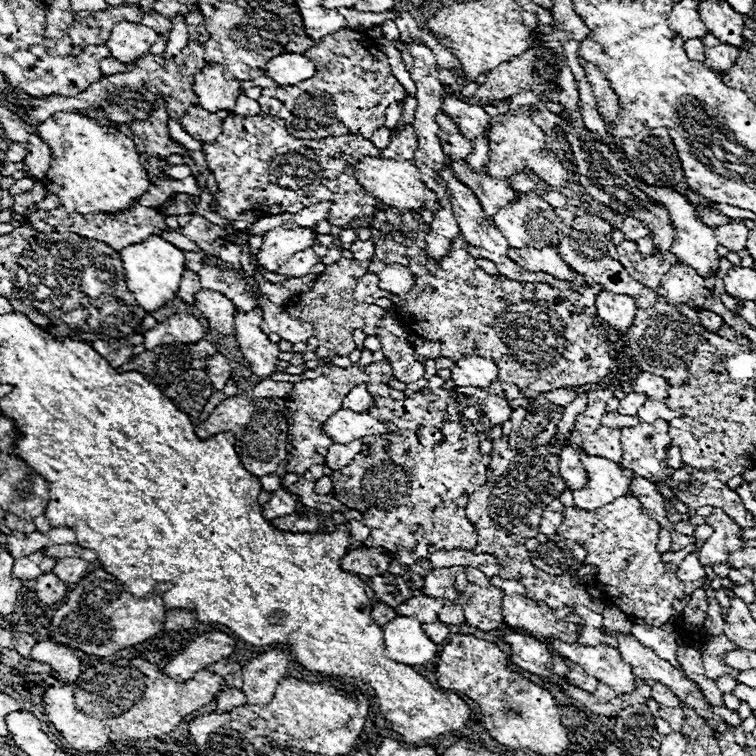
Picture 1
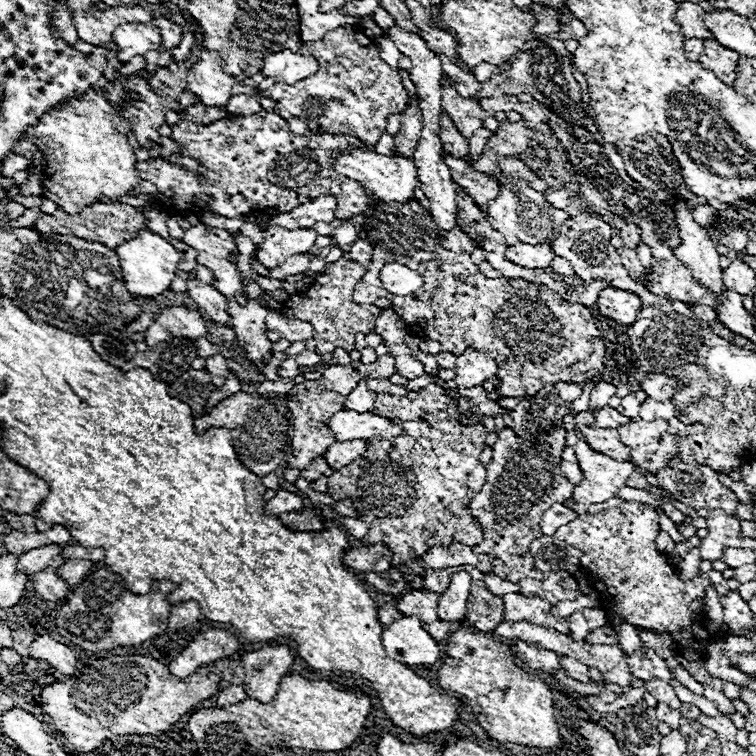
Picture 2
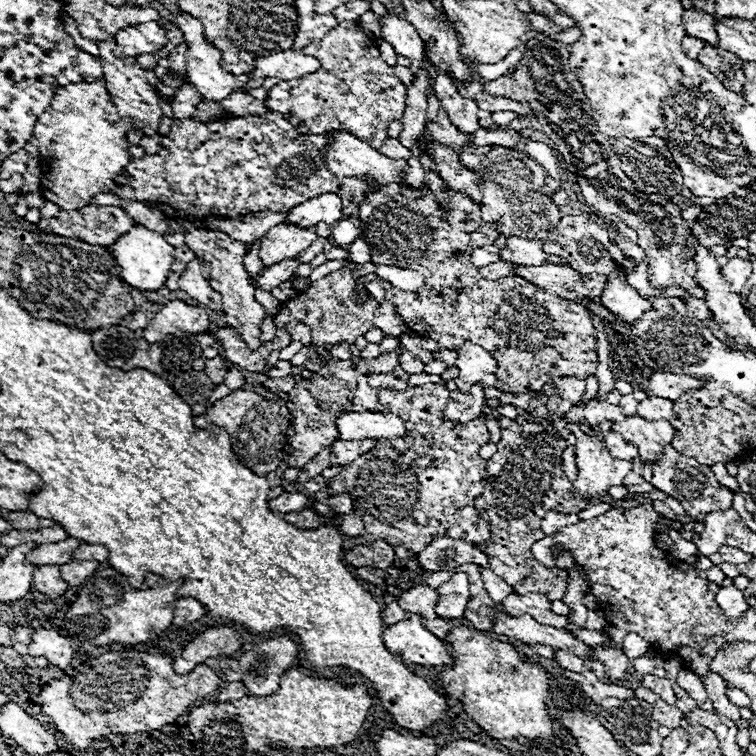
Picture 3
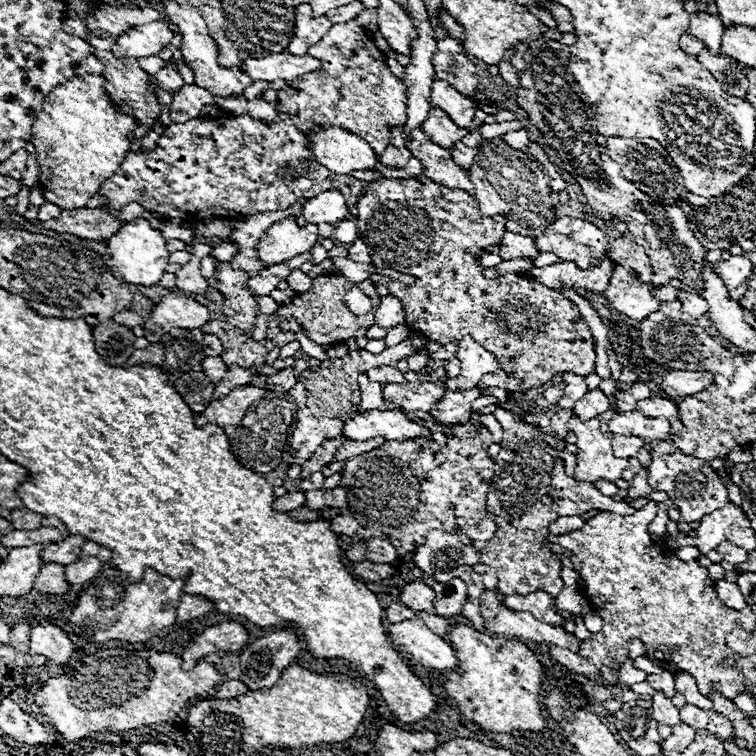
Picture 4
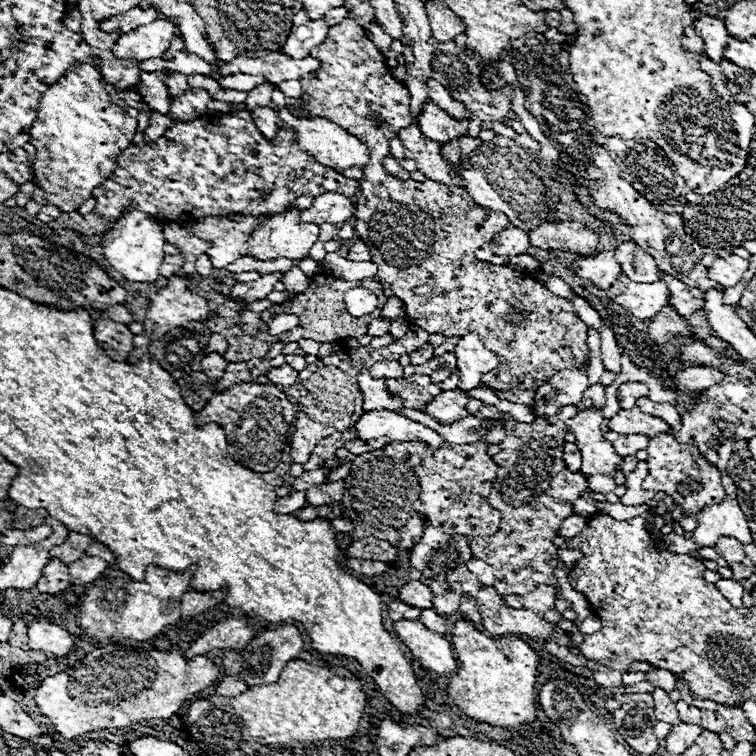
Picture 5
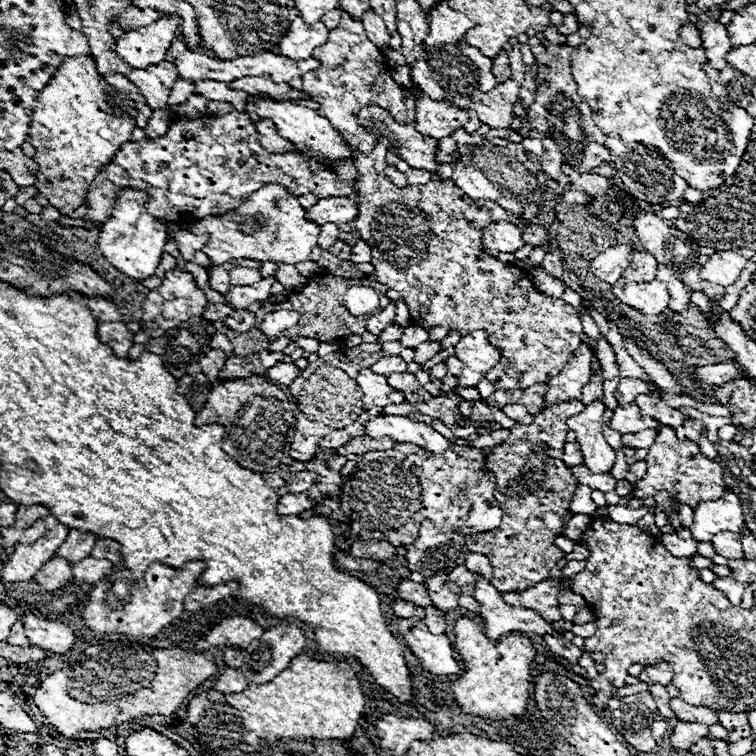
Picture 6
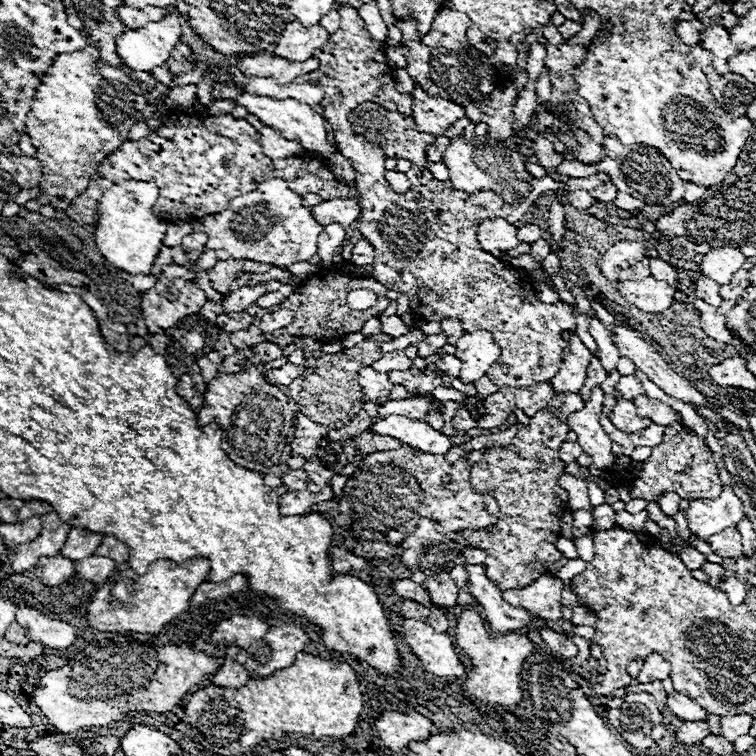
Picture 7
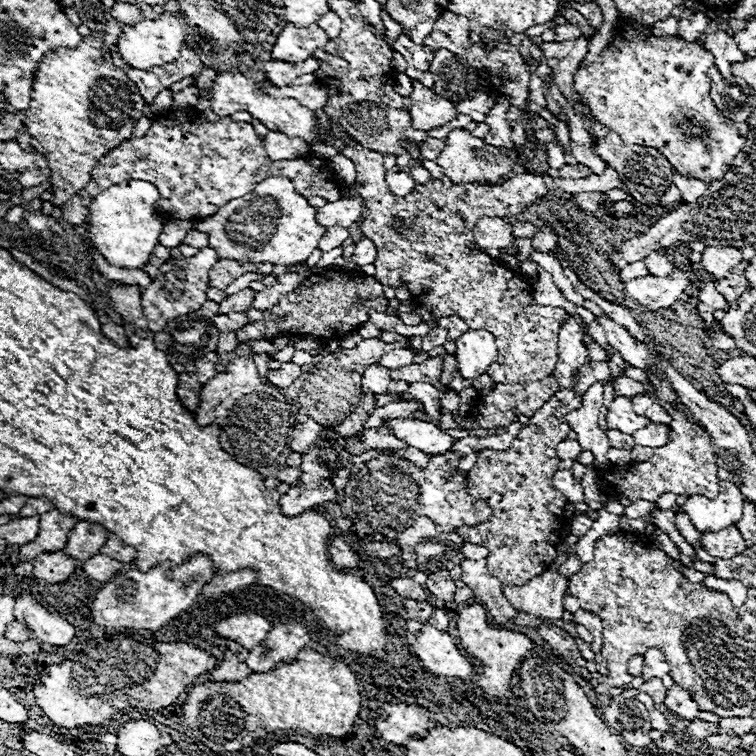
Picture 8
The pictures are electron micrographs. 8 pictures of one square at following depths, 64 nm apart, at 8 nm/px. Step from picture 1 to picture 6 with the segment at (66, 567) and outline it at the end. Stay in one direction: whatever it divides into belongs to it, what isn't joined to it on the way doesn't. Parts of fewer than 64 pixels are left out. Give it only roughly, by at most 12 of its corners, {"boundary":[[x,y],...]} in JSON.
{"boundary":[[88,556],[72,564],[74,580],[94,584],[110,572],[112,562]]}

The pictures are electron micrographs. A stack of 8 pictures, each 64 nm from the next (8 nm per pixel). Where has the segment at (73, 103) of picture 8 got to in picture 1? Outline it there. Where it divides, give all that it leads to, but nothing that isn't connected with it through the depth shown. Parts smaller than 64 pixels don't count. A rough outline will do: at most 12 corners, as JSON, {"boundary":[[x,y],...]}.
{"boundary":[[82,112],[38,126],[68,212],[126,210],[150,186],[130,134]]}

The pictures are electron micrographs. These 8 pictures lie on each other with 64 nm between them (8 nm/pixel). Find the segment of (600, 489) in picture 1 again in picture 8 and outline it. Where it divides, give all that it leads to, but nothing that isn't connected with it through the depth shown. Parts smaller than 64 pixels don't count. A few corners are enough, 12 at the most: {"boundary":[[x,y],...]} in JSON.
{"boundary":[[602,382],[582,394],[582,406],[564,414],[578,434],[582,450],[590,450],[606,466],[608,436],[598,420],[604,410]]}

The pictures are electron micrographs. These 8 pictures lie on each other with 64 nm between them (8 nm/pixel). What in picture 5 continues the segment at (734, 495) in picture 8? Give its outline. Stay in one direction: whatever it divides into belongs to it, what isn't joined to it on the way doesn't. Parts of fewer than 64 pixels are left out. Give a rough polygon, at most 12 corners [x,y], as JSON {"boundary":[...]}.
{"boundary":[[736,498],[704,506],[692,532],[696,546],[714,546],[720,534],[752,542]]}

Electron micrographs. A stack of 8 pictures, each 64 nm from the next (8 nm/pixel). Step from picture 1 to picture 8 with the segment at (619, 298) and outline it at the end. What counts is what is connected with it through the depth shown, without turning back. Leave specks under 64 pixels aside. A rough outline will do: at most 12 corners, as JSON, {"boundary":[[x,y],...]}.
{"boundary":[[674,268],[624,282],[626,296],[650,310],[670,308],[692,280]]}

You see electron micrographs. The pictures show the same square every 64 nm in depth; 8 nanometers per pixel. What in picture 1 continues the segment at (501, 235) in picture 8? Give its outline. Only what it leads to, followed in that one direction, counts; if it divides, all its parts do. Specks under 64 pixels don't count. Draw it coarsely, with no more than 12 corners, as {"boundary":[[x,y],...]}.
{"boundary":[[508,248],[508,258],[530,272],[570,280],[556,248]]}

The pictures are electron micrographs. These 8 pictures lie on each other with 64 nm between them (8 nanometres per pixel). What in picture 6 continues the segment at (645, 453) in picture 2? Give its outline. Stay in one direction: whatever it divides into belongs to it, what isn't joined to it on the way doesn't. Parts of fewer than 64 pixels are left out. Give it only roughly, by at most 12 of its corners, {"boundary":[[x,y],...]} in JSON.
{"boundary":[[636,404],[618,406],[610,428],[622,434],[660,426]]}

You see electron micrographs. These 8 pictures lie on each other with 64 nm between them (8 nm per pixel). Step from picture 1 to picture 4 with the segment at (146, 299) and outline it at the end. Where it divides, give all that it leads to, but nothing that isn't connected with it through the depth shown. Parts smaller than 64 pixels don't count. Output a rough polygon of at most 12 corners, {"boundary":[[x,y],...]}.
{"boundary":[[142,216],[106,240],[130,284],[156,286],[168,264],[166,240]]}

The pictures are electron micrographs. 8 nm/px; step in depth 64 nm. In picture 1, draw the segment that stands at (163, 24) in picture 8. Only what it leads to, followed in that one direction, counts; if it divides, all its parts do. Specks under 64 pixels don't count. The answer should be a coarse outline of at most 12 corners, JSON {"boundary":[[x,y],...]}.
{"boundary":[[134,22],[112,28],[106,46],[132,64],[156,40],[154,28]]}

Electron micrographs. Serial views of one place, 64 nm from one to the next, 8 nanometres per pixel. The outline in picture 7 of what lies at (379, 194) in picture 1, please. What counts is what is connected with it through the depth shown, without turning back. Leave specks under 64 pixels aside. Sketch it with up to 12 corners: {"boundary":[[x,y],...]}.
{"boundary":[[248,94],[216,98],[209,114],[244,106],[262,124],[298,140],[316,158],[338,152],[324,118],[292,98]]}

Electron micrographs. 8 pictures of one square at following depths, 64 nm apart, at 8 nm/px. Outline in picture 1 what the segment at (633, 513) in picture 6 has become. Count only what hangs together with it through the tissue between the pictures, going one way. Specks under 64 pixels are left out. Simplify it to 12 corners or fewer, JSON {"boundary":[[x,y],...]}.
{"boundary":[[562,442],[492,444],[488,480],[468,498],[478,554],[552,610],[606,604],[570,574],[530,562],[544,508],[568,486]]}

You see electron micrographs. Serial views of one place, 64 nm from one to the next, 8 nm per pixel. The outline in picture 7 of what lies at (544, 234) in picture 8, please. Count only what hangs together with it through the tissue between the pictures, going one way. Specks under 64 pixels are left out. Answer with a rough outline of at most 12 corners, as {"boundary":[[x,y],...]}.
{"boundary":[[546,238],[530,244],[530,254],[536,262],[550,254],[550,242]]}

